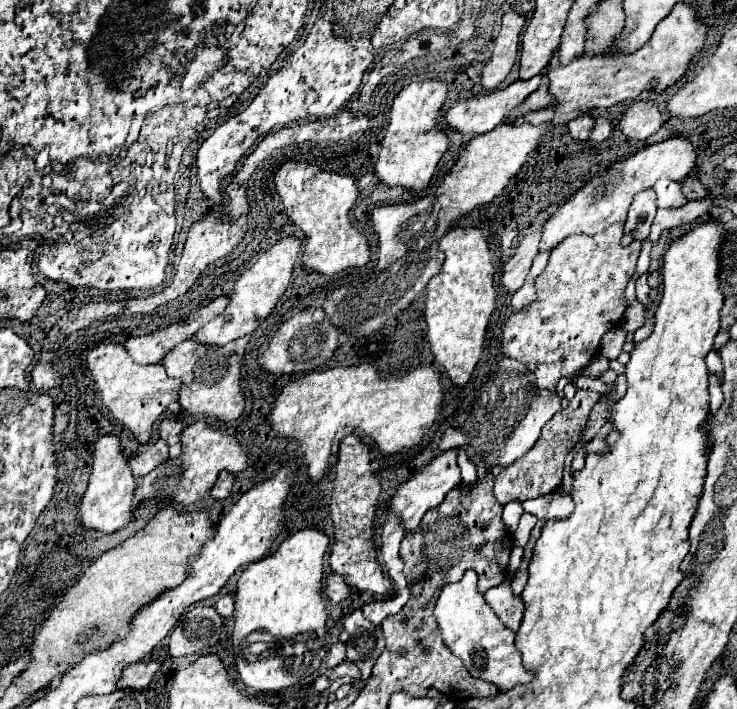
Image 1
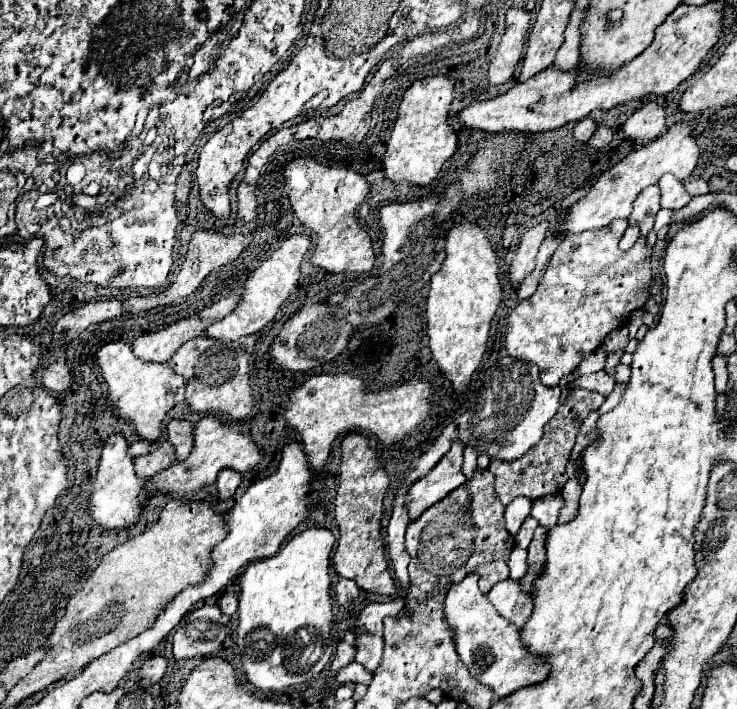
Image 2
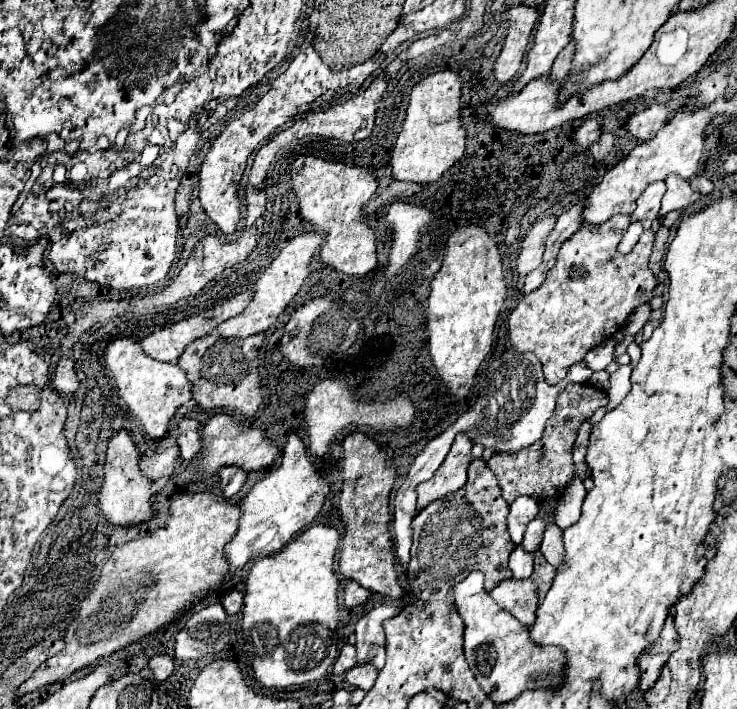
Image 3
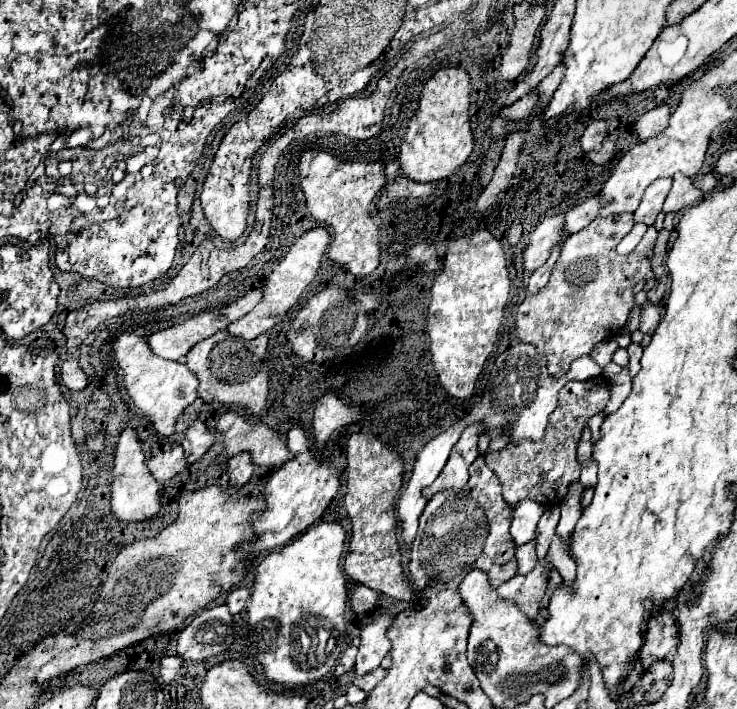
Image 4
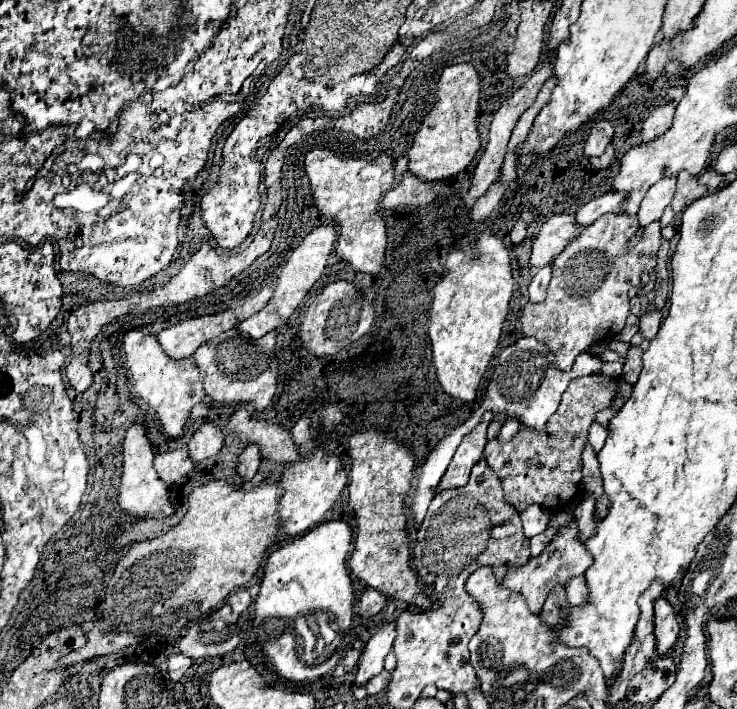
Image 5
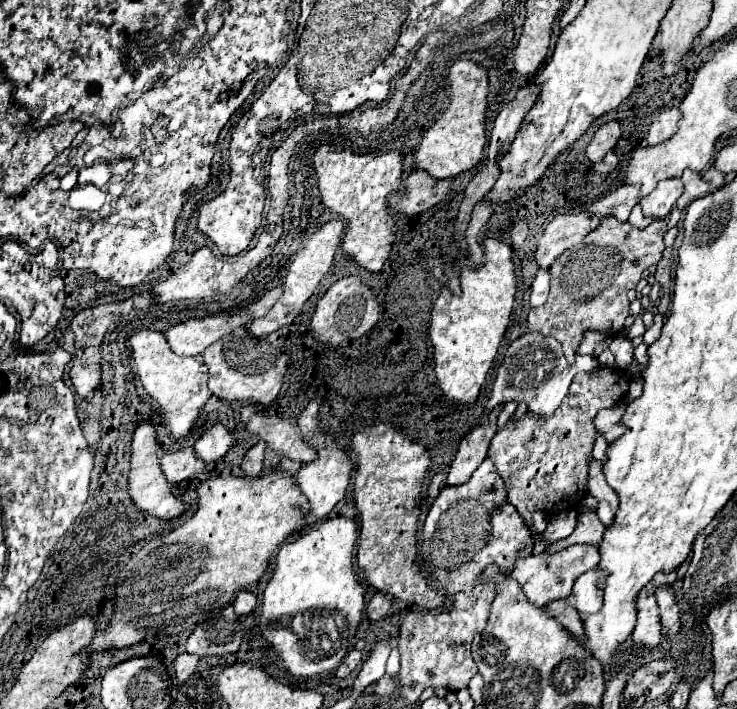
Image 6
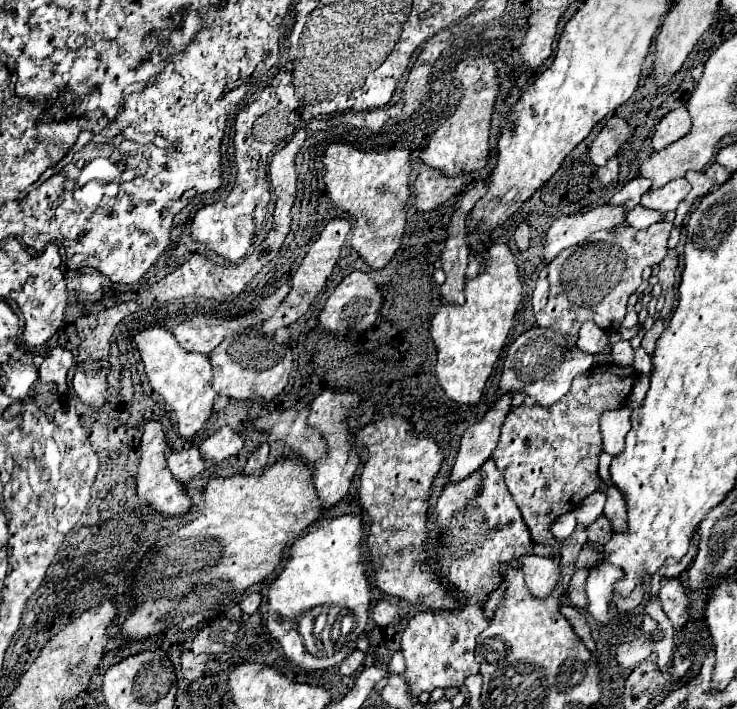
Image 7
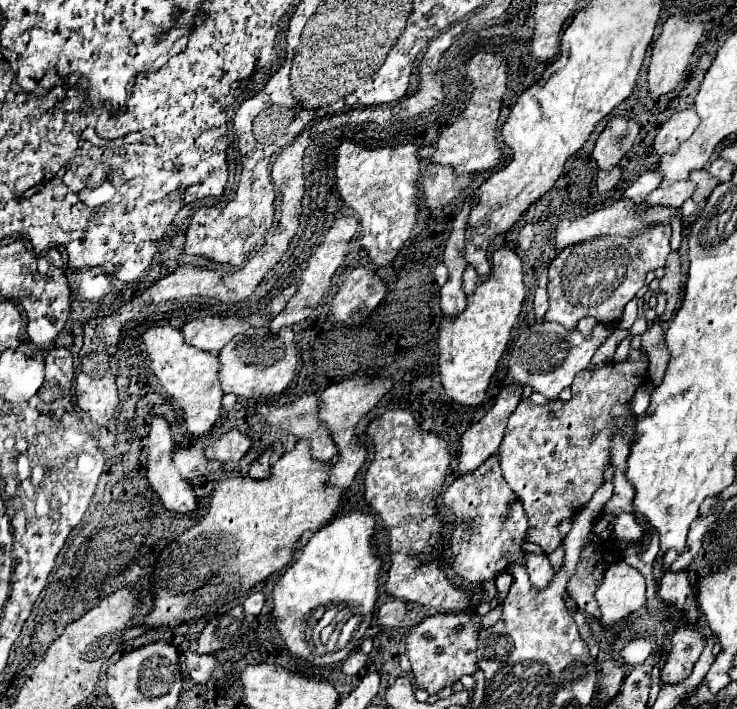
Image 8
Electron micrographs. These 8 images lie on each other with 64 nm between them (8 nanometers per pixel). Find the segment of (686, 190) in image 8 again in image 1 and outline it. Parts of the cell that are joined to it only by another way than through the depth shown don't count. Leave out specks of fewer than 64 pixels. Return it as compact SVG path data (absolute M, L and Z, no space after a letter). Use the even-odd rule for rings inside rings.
M642 190L634 196L634 202L628 210L628 218L624 224L624 234L630 234L634 240L646 240L650 234L650 226L656 216L656 194L654 190Z

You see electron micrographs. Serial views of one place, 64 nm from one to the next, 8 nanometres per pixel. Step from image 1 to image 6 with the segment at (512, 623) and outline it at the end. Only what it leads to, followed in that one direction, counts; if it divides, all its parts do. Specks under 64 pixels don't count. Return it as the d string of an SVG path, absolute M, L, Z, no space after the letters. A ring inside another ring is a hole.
M574 544L574 546L568 546L568 548L552 552L552 554L542 552L538 556L528 556L524 560L518 560L514 570L510 572L510 578L514 578L520 584L522 592L528 598L528 602L540 608L540 606L544 606L546 602L550 602L554 598L568 598L574 580L580 574L592 570L598 562L600 562L600 554L598 554L596 546Z

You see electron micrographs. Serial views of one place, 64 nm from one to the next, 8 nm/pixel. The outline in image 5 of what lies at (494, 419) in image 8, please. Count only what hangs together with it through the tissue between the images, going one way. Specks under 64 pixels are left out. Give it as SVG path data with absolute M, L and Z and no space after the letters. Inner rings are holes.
M480 422L470 434L464 436L464 440L460 442L444 478L438 482L438 486L434 488L434 492L440 492L442 488L460 488L468 482L470 470L472 466L482 458L484 446L486 446L486 426L484 422Z

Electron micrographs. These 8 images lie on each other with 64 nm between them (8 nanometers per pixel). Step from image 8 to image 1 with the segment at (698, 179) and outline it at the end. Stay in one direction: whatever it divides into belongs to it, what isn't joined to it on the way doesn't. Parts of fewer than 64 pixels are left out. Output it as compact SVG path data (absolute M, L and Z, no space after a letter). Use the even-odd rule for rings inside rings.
M660 178L652 190L656 192L656 204L658 208L680 208L686 204L684 196L682 196L682 190L680 190L680 182L674 182L670 178Z

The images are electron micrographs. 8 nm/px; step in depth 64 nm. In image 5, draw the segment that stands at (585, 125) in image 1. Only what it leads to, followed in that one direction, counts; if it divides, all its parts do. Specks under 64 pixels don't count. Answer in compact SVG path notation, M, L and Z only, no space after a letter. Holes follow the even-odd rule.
M598 120L592 124L592 130L584 142L584 154L586 156L600 156L604 154L606 144L612 140L614 136L614 128L612 122L608 120Z

